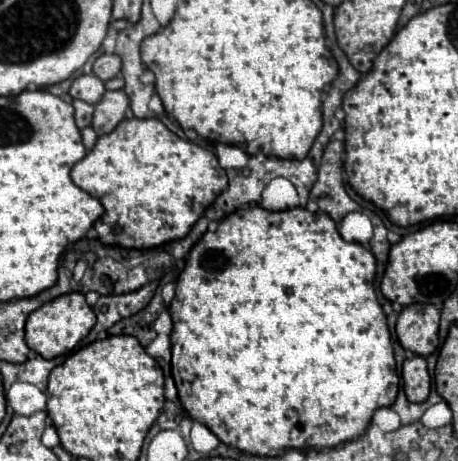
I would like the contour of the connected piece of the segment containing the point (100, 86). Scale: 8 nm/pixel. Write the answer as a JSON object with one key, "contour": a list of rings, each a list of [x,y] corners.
{"contour":[[[80,75],[78,79],[74,79],[68,93],[72,99],[82,99],[90,105],[96,105],[104,91],[104,81],[100,81],[96,75]]]}

